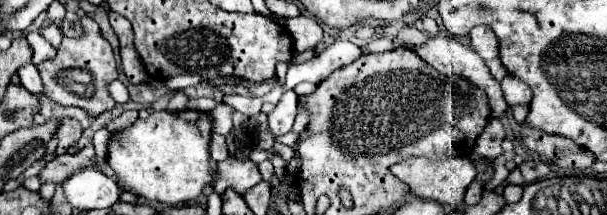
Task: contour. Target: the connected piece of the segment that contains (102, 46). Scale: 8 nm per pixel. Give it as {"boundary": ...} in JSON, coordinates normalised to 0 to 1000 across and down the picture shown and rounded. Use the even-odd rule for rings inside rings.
{"boundary":[[[138,74],[132,112],[138,130],[138,167],[102,177],[92,270],[69,288],[63,307],[63,335],[72,391],[72,447],[79,447],[86,474],[96,474],[102,493],[132,493],[152,540],[161,540],[175,512],[185,512],[191,484],[178,447],[178,391],[194,353],[191,279],[178,186],[165,158],[161,112],[145,74]]]}

